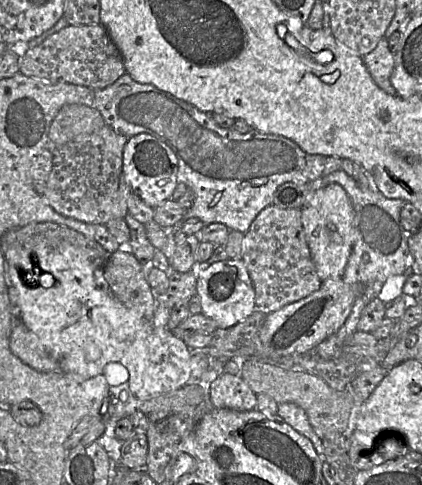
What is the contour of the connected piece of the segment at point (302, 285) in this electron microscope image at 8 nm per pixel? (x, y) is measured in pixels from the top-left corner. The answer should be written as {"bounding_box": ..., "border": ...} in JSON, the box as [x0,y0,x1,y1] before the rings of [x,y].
{"bounding_box":[241,204,322,315],"border":[[[272,204],[264,208],[244,233],[241,259],[253,283],[255,311],[266,315],[307,297],[322,283],[306,242],[301,208],[282,209]]]}

